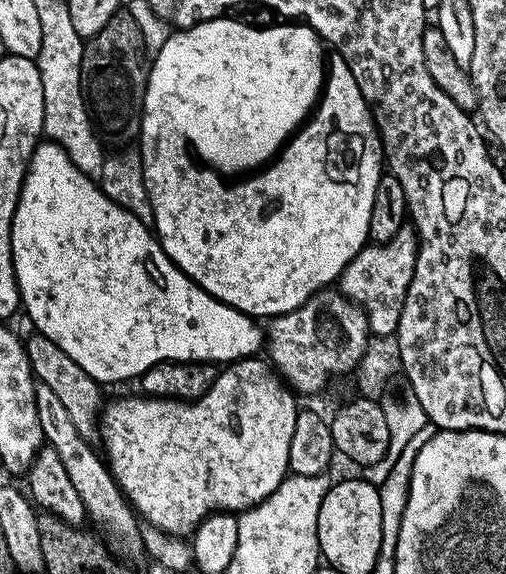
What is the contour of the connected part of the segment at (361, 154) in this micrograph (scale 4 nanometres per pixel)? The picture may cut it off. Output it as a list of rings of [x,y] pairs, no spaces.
[[[230,18],[205,20],[191,28],[175,31],[175,36],[163,42],[155,60],[153,57],[142,111],[142,177],[152,202],[152,228],[170,261],[220,302],[248,316],[273,318],[296,310],[309,296],[333,285],[330,283],[341,277],[348,262],[352,262],[358,251],[366,247],[370,240],[372,202],[376,198],[376,186],[384,175],[382,138],[378,135],[378,125],[374,123],[374,113],[364,94],[360,94],[360,86],[356,86],[356,78],[352,78],[352,70],[348,70],[342,57],[333,57],[326,85],[322,88],[323,45],[313,28],[300,22],[253,28],[242,20],[226,19]]]

